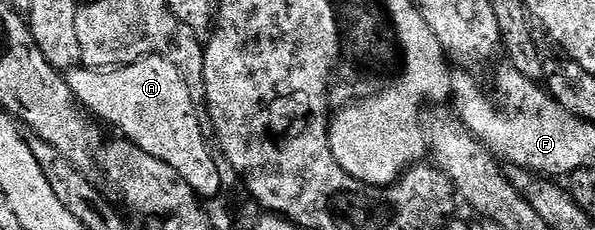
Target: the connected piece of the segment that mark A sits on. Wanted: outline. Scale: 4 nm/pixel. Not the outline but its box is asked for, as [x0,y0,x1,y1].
[66,57,222,197]

